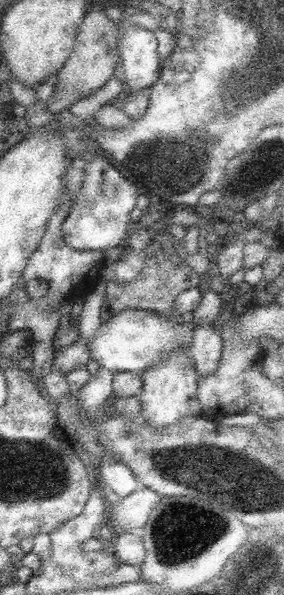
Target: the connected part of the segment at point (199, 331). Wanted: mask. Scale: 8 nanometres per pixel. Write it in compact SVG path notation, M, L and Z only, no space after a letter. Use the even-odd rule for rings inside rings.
M211 325L194 326L188 344L189 356L200 377L209 377L216 372L222 358L223 339L219 330Z

